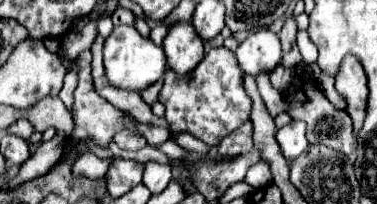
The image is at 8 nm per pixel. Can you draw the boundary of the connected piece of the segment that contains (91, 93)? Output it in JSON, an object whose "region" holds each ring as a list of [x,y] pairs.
{"region":[[[82,51],[76,57],[76,65],[78,65],[78,85],[76,85],[76,91],[74,91],[74,125],[76,125],[76,129],[74,129],[72,139],[78,139],[78,141],[74,141],[74,153],[72,155],[82,155],[86,151],[86,145],[82,145],[86,137],[92,137],[98,145],[108,147],[114,133],[118,133],[120,129],[130,125],[130,119],[126,119],[120,109],[116,109],[114,105],[110,105],[104,97],[100,97],[96,93],[94,81],[92,81],[92,75],[90,75],[90,61],[92,61],[90,51]]]}

